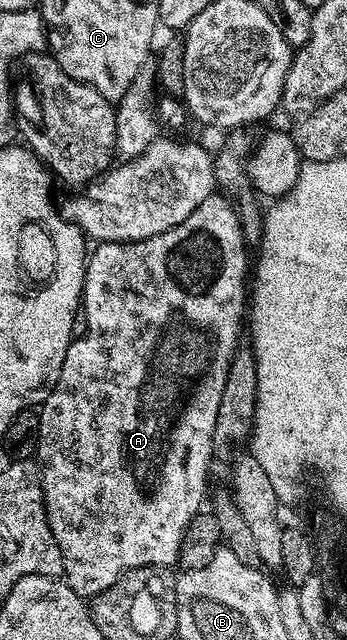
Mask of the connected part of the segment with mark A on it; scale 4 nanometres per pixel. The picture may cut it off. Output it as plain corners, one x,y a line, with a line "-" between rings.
212,195
189,215
177,227
169,227
169,231
161,231
161,235
153,235
149,239
140,241
101,241
90,250
87,259
87,270
85,271
85,283
83,284
83,303
81,306
81,325
87,330
76,336
72,340
69,351
65,351
65,363
61,363
61,375
57,379
54,389
48,393
47,398
41,402
41,408
38,410
39,415
39,444
37,446
37,464
39,466
39,475
43,478
43,506
47,512
47,522
53,531
53,539
63,556
63,572
67,586
71,588
78,597
84,599
93,599
101,591
105,591
118,579
123,573
128,573
131,569
143,569
147,565
158,565
160,567
171,567
178,562
179,548
182,545
183,534
190,527
191,522
198,516
204,508
203,496
207,493
207,468
213,462
213,431
217,423
217,407
221,407
221,391
225,391
225,379
229,375
229,367
236,349
240,348
239,332
245,329
245,306
249,301
249,261
247,265
247,249
249,243
243,238
243,228
239,222
239,210
226,196

